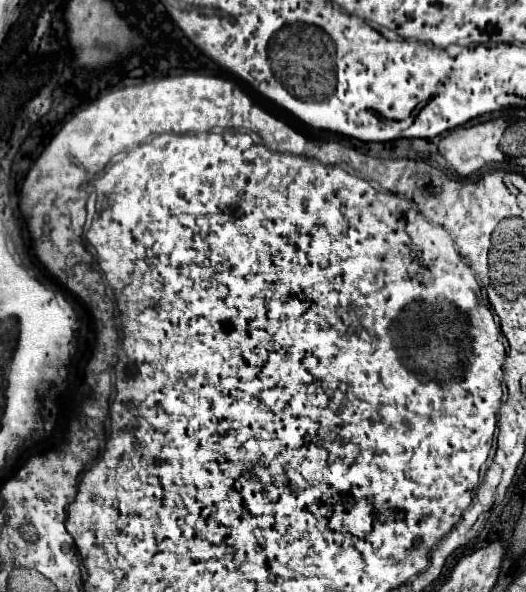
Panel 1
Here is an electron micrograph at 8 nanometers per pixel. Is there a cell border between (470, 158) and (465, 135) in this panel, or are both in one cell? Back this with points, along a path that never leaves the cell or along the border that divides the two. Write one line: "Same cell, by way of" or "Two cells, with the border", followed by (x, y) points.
Same cell, by way of (468, 147)

